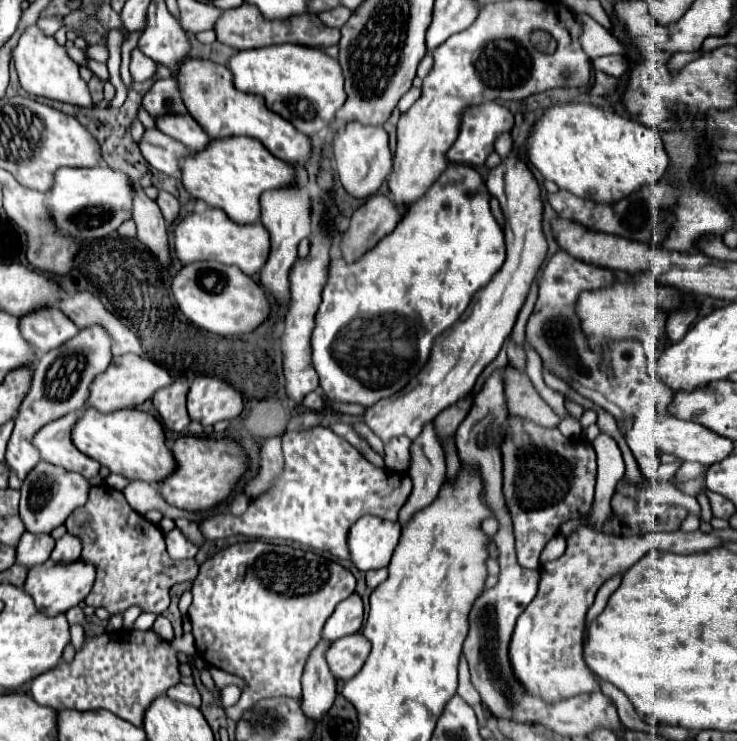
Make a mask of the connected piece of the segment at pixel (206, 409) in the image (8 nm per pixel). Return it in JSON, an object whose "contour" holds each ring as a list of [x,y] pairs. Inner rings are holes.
{"contour":[[[198,376],[190,384],[188,414],[204,426],[236,418],[244,408],[240,392],[212,376]]]}

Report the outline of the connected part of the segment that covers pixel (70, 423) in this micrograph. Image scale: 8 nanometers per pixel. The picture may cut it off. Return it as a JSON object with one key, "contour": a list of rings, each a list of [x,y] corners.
{"contour":[[[70,412],[50,424],[46,424],[36,436],[34,436],[34,444],[40,450],[42,460],[50,462],[50,464],[58,464],[66,470],[74,470],[74,466],[78,468],[78,464],[82,464],[84,458],[76,458],[74,456],[74,442],[72,442],[72,428],[78,420],[78,412]]]}

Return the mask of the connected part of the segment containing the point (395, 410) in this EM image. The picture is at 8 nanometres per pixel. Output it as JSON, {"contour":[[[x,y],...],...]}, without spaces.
{"contour":[[[510,150],[500,160],[500,164],[488,172],[486,186],[500,202],[504,216],[506,260],[492,276],[494,280],[478,290],[458,322],[454,322],[448,332],[442,332],[442,336],[436,338],[430,358],[418,376],[414,376],[414,380],[410,380],[402,392],[396,392],[386,400],[378,400],[378,404],[372,404],[366,410],[364,420],[374,430],[374,434],[382,438],[382,442],[388,442],[396,436],[408,436],[414,440],[426,422],[434,420],[444,408],[452,406],[474,388],[480,372],[498,356],[504,340],[510,336],[518,312],[526,302],[528,290],[546,258],[548,242],[542,230],[542,190],[526,162],[520,160],[514,150]]]}

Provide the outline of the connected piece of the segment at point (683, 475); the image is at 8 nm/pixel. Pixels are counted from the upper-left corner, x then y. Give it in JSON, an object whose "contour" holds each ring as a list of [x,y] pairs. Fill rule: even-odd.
{"contour":[[[684,462],[684,466],[678,468],[676,472],[676,482],[686,482],[686,480],[694,480],[694,478],[700,478],[706,474],[706,466],[702,464],[694,464],[694,462]]]}

